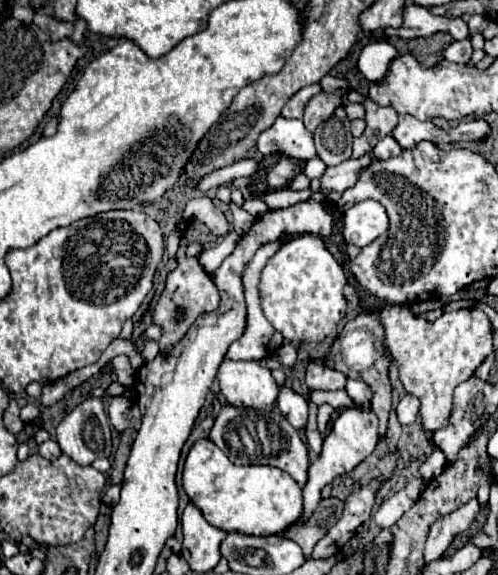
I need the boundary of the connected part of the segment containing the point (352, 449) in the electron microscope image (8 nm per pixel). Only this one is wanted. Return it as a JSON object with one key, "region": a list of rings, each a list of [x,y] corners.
{"region":[[[348,408],[340,412],[340,416],[332,424],[330,434],[324,438],[320,456],[310,464],[308,484],[304,486],[304,514],[300,520],[308,520],[312,510],[318,506],[320,490],[340,474],[352,472],[364,458],[368,458],[374,452],[376,444],[378,444],[378,416],[372,410],[364,412],[360,408]]]}

